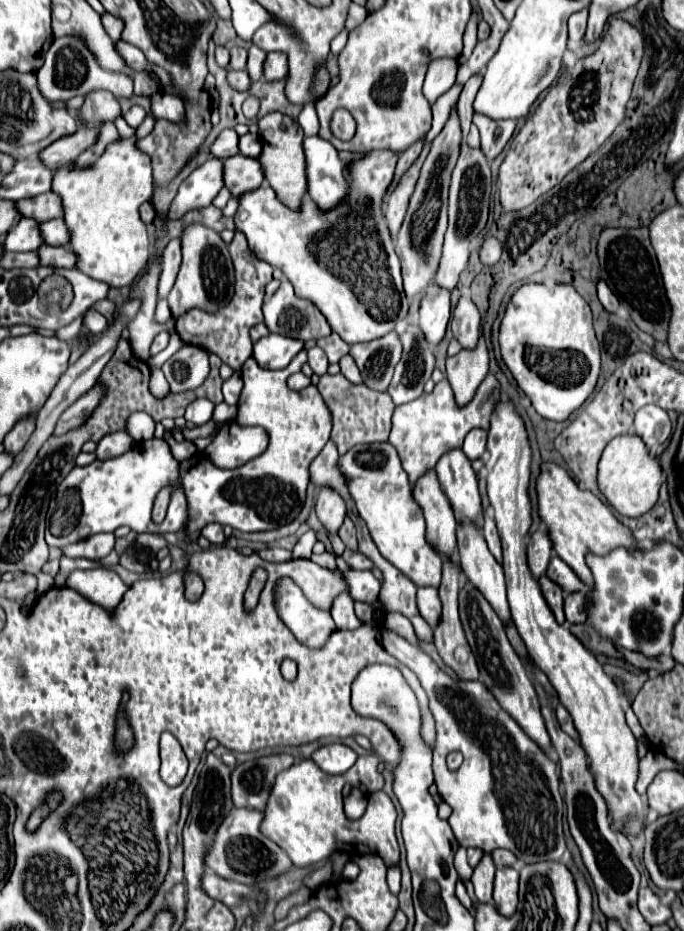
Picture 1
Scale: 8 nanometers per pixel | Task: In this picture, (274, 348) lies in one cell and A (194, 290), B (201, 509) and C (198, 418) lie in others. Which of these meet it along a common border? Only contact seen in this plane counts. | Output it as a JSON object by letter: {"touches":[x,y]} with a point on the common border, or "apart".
{"A":"apart","B":{"touches":[273,368]},"C":"apart"}

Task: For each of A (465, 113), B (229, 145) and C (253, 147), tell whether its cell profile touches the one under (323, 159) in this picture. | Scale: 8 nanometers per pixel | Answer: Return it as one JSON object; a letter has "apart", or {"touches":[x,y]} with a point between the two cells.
{"A":"apart","B":"apart","C":"apart"}

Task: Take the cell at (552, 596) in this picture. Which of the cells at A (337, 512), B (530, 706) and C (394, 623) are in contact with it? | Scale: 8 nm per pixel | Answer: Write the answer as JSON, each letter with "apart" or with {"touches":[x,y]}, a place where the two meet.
{"A":"apart","B":"apart","C":"apart"}

